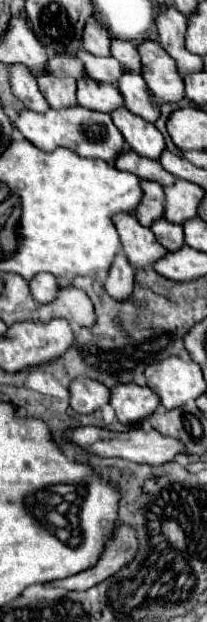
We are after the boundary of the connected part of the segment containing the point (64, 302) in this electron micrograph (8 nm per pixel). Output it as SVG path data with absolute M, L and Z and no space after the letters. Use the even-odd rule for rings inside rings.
M73 286L61 288L61 296L57 296L57 300L53 300L53 304L39 306L37 318L41 322L49 322L53 318L63 318L81 328L95 326L95 310L93 310L89 296L83 290L77 290Z

